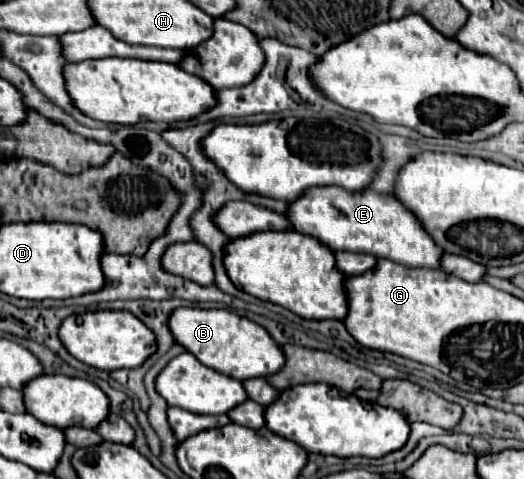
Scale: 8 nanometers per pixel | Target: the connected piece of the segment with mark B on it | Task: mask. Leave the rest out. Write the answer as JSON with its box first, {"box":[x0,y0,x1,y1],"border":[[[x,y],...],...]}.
{"box":[168,307,284,381],"border":[[[180,307],[170,315],[168,325],[180,345],[196,355],[204,365],[224,375],[244,381],[252,377],[268,377],[284,365],[284,353],[280,353],[280,345],[272,339],[272,335],[262,325],[236,313],[224,309]]]}

